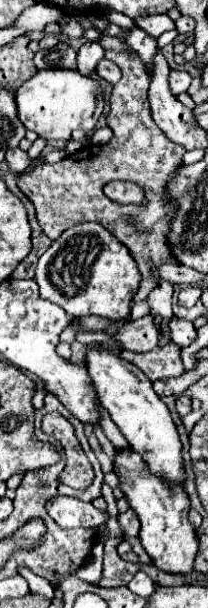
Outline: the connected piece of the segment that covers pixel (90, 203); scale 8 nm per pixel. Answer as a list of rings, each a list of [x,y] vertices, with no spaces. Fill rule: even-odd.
[[[106,51],[106,59],[114,61],[122,71],[120,83],[112,87],[110,113],[106,117],[106,123],[112,129],[112,139],[106,145],[86,147],[82,149],[82,153],[79,150],[68,155],[60,163],[38,165],[32,173],[28,175],[24,173],[18,177],[18,187],[34,203],[38,223],[50,239],[58,239],[66,229],[86,221],[100,223],[114,237],[118,237],[118,241],[128,247],[128,251],[132,253],[134,261],[142,271],[140,291],[136,293],[134,299],[142,301],[158,285],[156,283],[158,275],[156,271],[152,271],[152,267],[148,267],[148,263],[176,263],[168,253],[168,243],[164,243],[172,211],[176,211],[176,201],[168,195],[168,191],[164,191],[164,183],[166,179],[170,179],[172,171],[176,171],[176,167],[182,165],[180,159],[184,155],[184,149],[168,141],[168,137],[162,131],[158,131],[150,115],[148,107],[150,79],[142,59],[138,55],[128,57],[116,51]],[[116,179],[138,183],[146,191],[146,203],[136,207],[136,205],[118,205],[106,199],[102,187]]]

